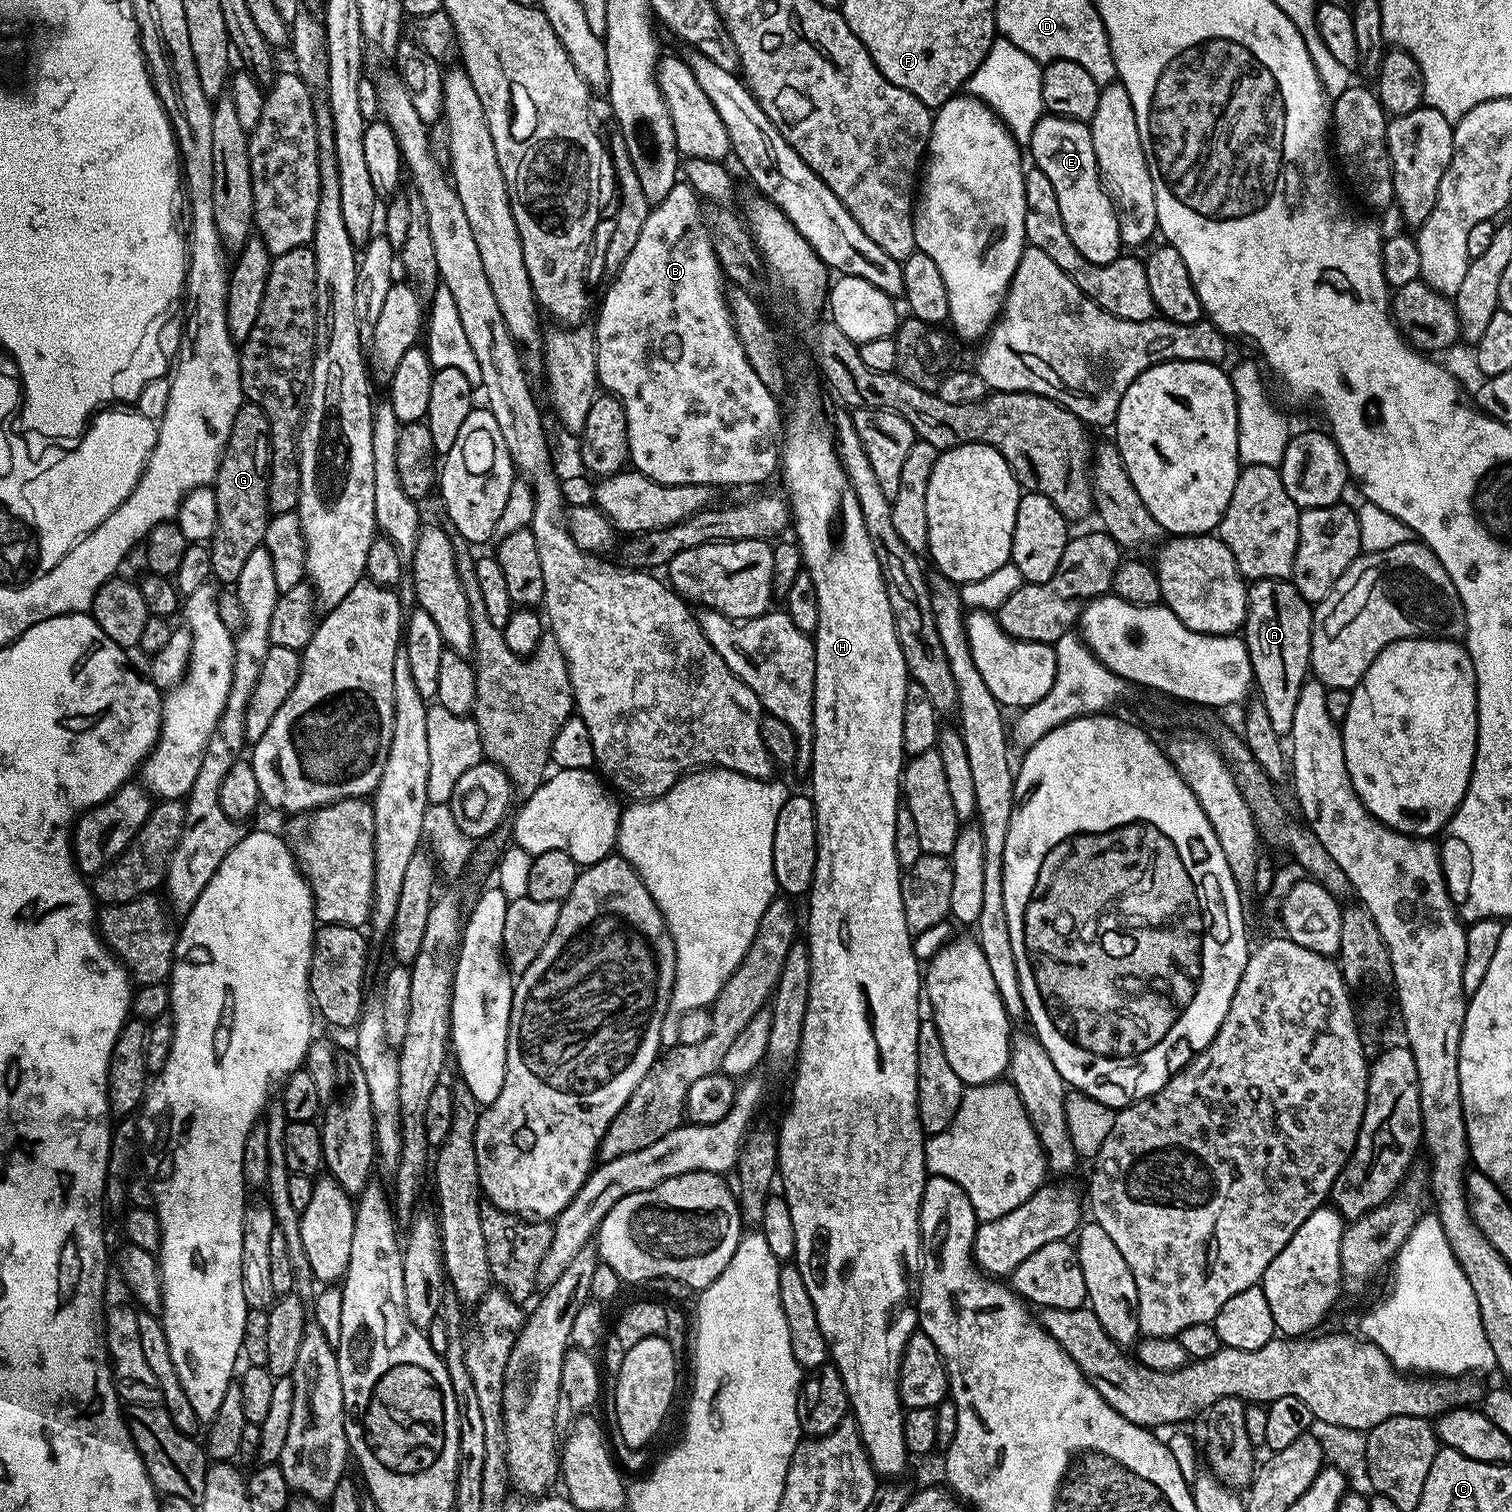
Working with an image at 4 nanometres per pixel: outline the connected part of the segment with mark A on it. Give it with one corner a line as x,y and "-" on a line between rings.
1291,579
1258,580
1248,590
1248,614
1242,629
1242,639
1248,645
1252,678
1258,698
1265,704
1270,716
1270,723
1281,737
1287,737
1294,724
1294,705
1298,702
1298,694
1310,674
1312,659
1312,613
1313,605
1308,603
1302,594
1292,585

